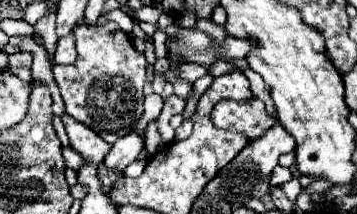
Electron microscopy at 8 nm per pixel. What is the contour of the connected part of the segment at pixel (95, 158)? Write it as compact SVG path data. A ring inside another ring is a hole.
M64 115L62 121L66 125L66 133L70 137L72 149L78 151L90 165L98 167L104 161L104 157L108 155L108 151L112 149L112 145L102 141L90 127L70 119L70 115Z

